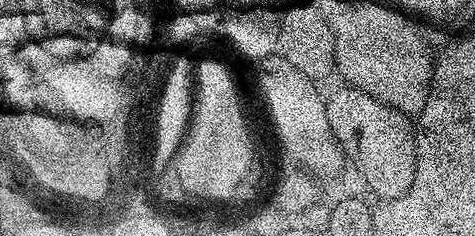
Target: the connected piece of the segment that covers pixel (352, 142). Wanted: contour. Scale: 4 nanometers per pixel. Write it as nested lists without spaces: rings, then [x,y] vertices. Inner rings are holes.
[[[342,85],[342,90],[337,90],[333,95],[328,95],[325,111],[327,112],[327,124],[331,124],[331,132],[341,146],[344,157],[353,161],[355,169],[361,173],[363,181],[369,185],[371,193],[377,200],[386,198],[398,198],[411,188],[411,180],[415,180],[415,168],[417,167],[417,139],[415,126],[412,121],[401,111],[380,102],[375,96],[371,96],[365,90],[359,90],[356,86]]]

